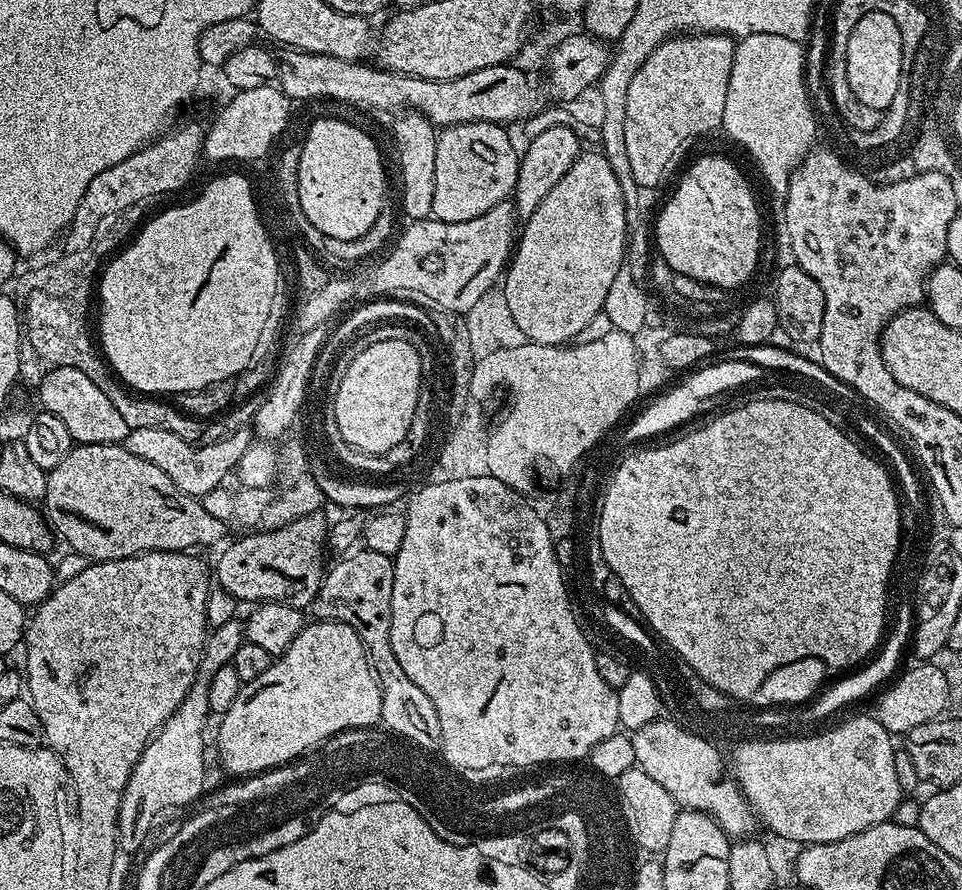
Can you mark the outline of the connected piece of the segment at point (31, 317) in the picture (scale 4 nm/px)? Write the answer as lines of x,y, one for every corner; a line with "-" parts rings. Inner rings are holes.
136,203
103,217
88,248
65,251
62,257
54,262
48,262
26,272
21,271
15,277
12,297
21,313
19,377
23,381
25,379
32,384
38,384
50,370
57,369
58,366
73,366
74,369
81,370
82,374
110,399
114,410
122,414
128,429
147,426
153,430
170,430
170,434
178,434
178,438
196,442
202,436
201,421
187,412
181,412
175,403
163,404
160,401
163,399
160,398
149,398
144,394
133,395
112,372
88,324
90,296
92,294
93,297
102,261
110,253
117,251
137,231
145,219
144,209
146,208
143,203

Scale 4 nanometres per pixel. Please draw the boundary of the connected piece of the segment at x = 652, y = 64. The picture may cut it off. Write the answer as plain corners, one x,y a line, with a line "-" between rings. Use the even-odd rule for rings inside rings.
677,34
662,41
650,58
642,62
638,74
630,78
626,90
626,155
630,158
634,182
638,182
641,189
648,190
663,178
668,163
687,140
704,136
723,125
726,90
730,86
736,46
737,41
727,34

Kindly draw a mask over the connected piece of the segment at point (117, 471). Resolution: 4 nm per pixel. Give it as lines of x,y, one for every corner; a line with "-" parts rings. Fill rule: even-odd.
76,444
70,454
47,473
46,494
42,501
47,519
55,535
59,539
61,536
78,555
89,556
89,561
121,560
139,552
200,550
196,548
208,548
224,536
226,524
208,514
197,497
178,490
158,466
130,454
123,444

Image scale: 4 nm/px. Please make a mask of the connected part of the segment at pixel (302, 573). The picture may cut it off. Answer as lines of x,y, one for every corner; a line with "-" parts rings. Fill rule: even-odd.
309,512
297,515
289,524
284,524
281,528
272,528
269,532
252,530
241,540
236,540
214,564
214,580
224,591
231,594
237,602
249,600
249,605
261,604
285,604
304,610
311,605
312,599
318,594
320,583
324,580
326,563
324,564
324,552
328,542
329,521
321,517
321,513

